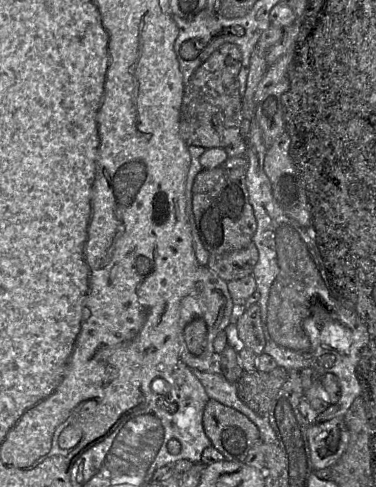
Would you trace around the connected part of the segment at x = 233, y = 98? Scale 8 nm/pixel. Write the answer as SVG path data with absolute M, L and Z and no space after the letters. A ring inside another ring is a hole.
M223 44L200 65L184 86L179 134L187 147L226 148L241 136L242 94L238 74L242 53L235 44Z

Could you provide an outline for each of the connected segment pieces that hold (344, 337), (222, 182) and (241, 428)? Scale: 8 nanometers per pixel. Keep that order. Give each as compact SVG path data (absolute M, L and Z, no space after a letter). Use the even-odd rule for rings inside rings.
M315 303L312 306L312 313L321 324L323 347L348 352L352 344L352 331L333 319L321 303Z
M247 165L225 169L216 167L200 171L192 186L191 217L199 241L209 254L221 255L248 246L257 229L254 211L246 186Z
M214 399L205 405L203 427L212 446L228 461L247 463L251 449L260 440L260 431L254 422Z

